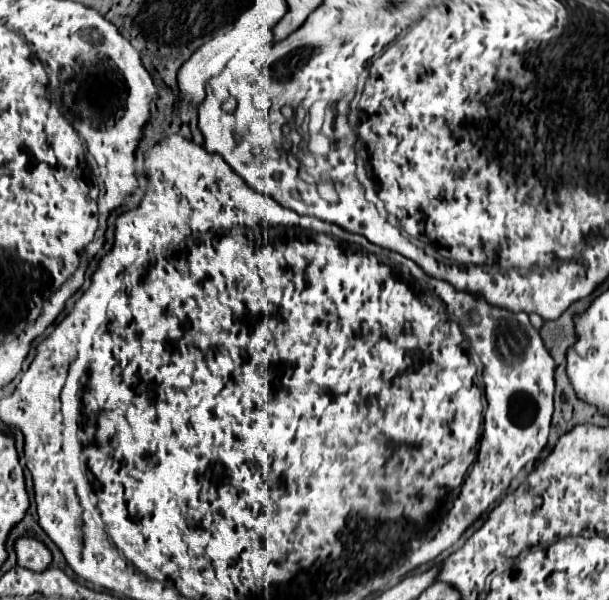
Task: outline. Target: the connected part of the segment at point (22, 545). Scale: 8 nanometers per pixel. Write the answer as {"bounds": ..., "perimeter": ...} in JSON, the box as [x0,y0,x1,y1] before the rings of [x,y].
{"bounds":[16,536,52,572],"perimeter":[[[26,536],[16,540],[16,556],[18,566],[32,572],[44,572],[52,562],[52,552],[42,542]]]}

